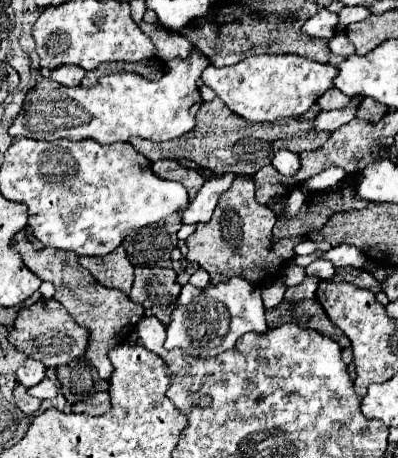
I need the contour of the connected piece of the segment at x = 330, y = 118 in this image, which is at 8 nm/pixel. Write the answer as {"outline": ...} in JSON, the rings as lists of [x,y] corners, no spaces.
{"outline":[[[354,95],[352,99],[354,99],[354,103],[350,103],[350,107],[318,113],[318,117],[314,119],[314,127],[316,127],[318,131],[336,131],[338,127],[350,123],[350,121],[356,117],[356,111],[358,111],[358,107],[360,107],[364,95]]]}

